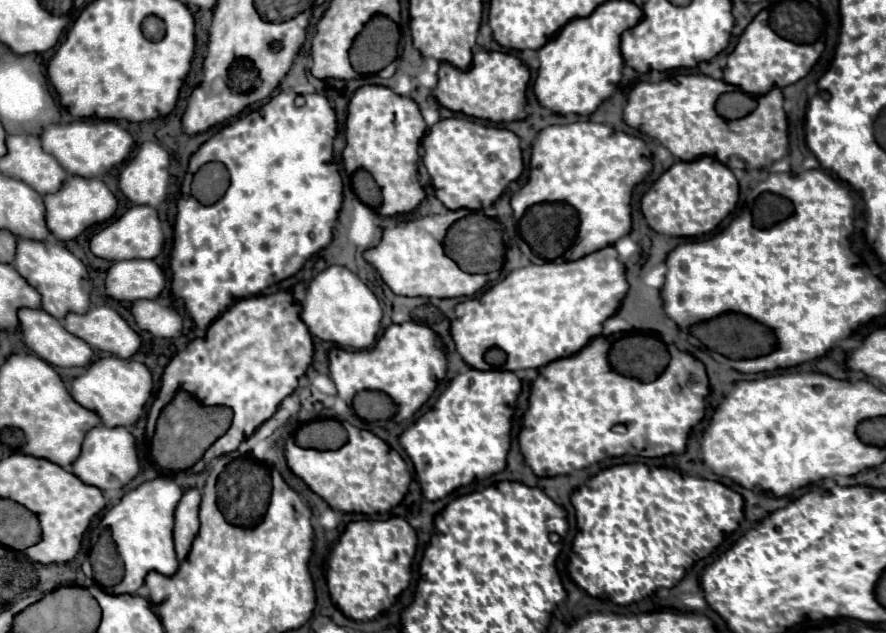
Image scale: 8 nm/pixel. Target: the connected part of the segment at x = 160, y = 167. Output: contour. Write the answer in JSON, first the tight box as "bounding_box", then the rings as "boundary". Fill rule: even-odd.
{"bounding_box":[120,142,170,204],"boundary":[[[144,142],[138,154],[120,172],[120,190],[134,204],[154,204],[166,198],[170,154],[156,142]]]}

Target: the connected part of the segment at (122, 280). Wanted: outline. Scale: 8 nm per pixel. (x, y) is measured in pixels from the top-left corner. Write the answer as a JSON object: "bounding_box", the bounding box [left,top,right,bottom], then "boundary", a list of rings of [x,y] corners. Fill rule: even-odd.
{"bounding_box":[106,260,166,300],"boundary":[[[122,260],[114,262],[106,276],[106,292],[116,300],[158,298],[166,278],[154,260]]]}

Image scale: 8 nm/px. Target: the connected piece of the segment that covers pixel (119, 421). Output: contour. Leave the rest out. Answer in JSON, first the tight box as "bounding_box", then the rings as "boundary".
{"bounding_box":[70,356,154,428],"boundary":[[[108,356],[94,362],[86,374],[78,376],[72,382],[70,394],[84,408],[98,412],[98,416],[108,428],[116,428],[116,426],[134,426],[140,420],[144,404],[152,396],[152,388],[154,388],[152,374],[142,362]]]}

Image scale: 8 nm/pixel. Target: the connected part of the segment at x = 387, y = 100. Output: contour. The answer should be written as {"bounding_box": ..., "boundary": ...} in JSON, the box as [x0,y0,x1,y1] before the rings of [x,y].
{"bounding_box":[342,86,426,216],"boundary":[[[362,86],[354,92],[348,104],[346,118],[346,148],[342,152],[346,172],[360,168],[368,170],[382,188],[384,202],[378,208],[382,216],[412,212],[424,200],[424,188],[418,174],[418,148],[426,134],[426,122],[418,104],[412,98],[398,96],[386,86]]]}

